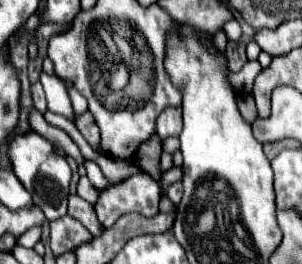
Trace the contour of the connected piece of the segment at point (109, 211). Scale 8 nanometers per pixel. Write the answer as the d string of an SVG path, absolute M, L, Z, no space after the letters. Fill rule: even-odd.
M136 174L116 186L104 190L94 206L98 220L104 228L112 228L114 222L128 212L138 212L146 218L158 214L160 186L150 174Z

